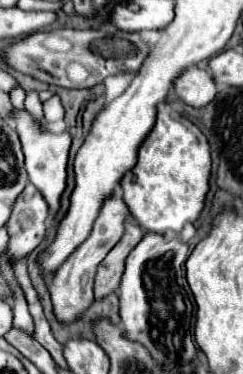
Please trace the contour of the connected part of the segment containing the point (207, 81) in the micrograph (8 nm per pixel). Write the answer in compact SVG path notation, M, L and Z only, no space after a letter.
M196 66L192 70L186 70L184 78L176 78L174 90L192 108L204 108L218 96L218 86L212 74Z

